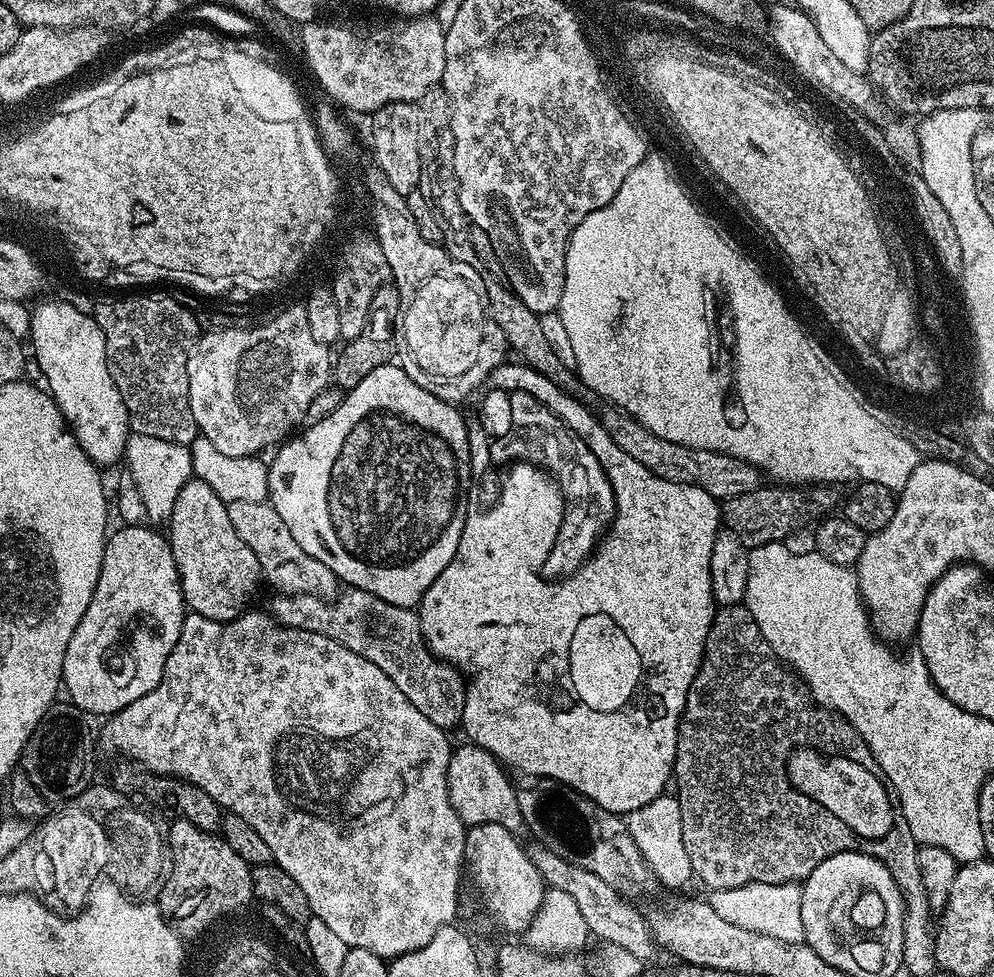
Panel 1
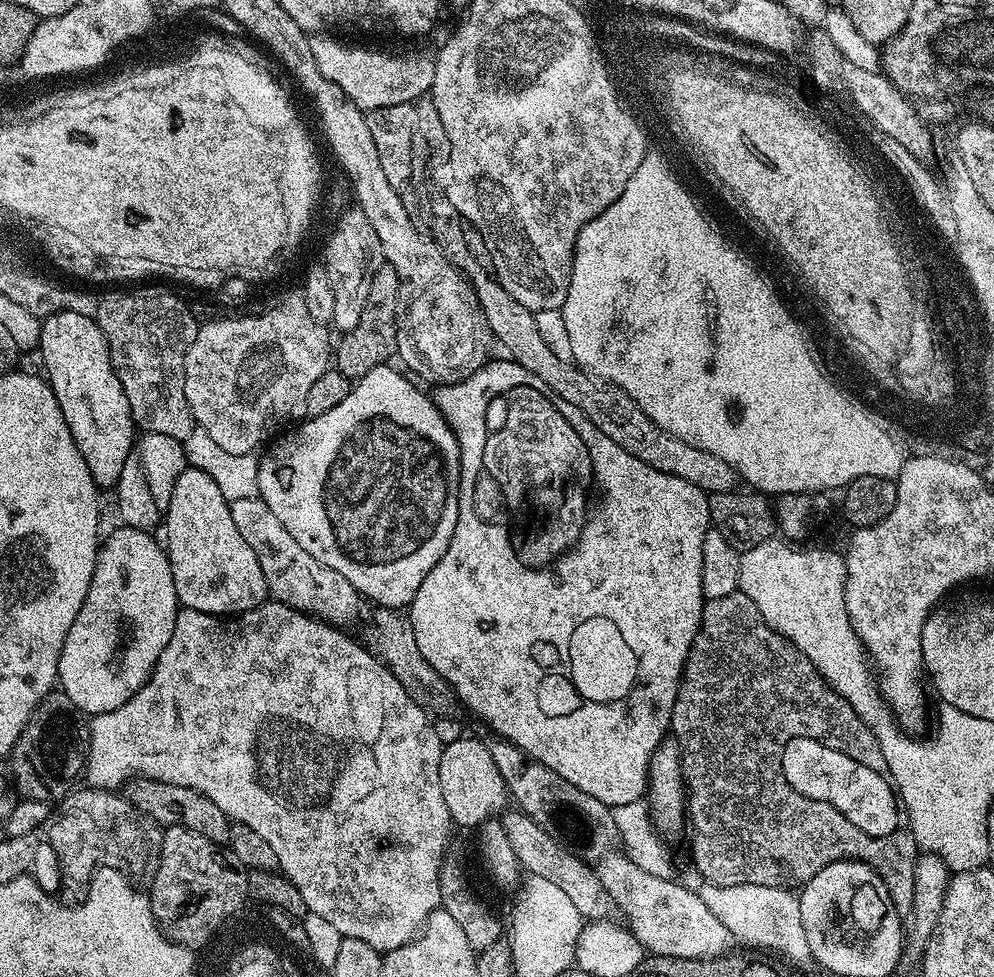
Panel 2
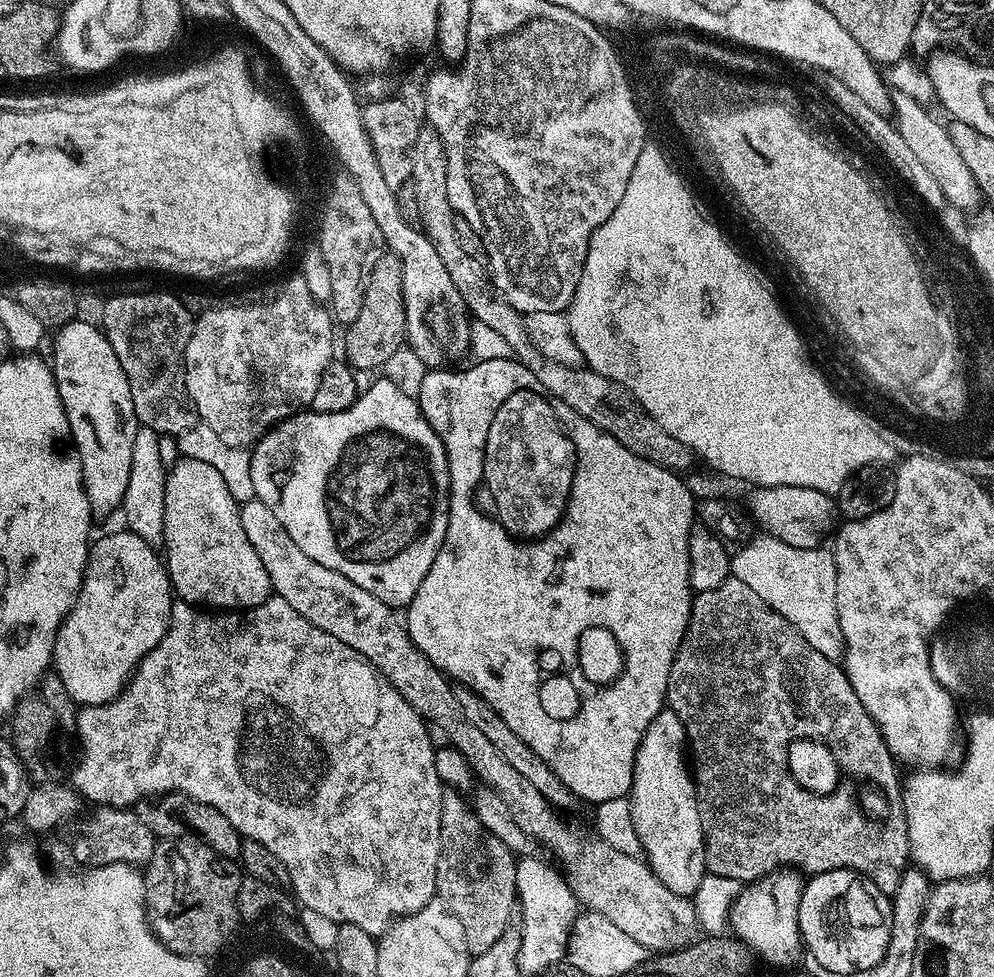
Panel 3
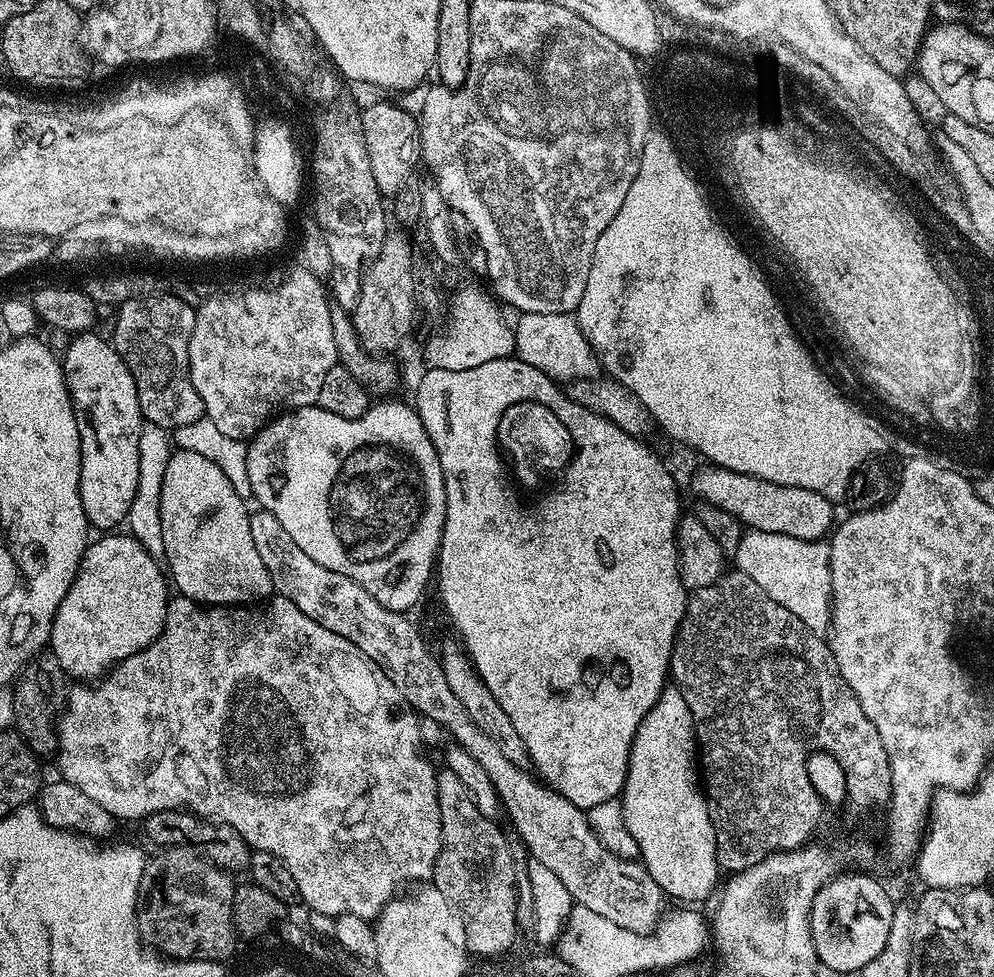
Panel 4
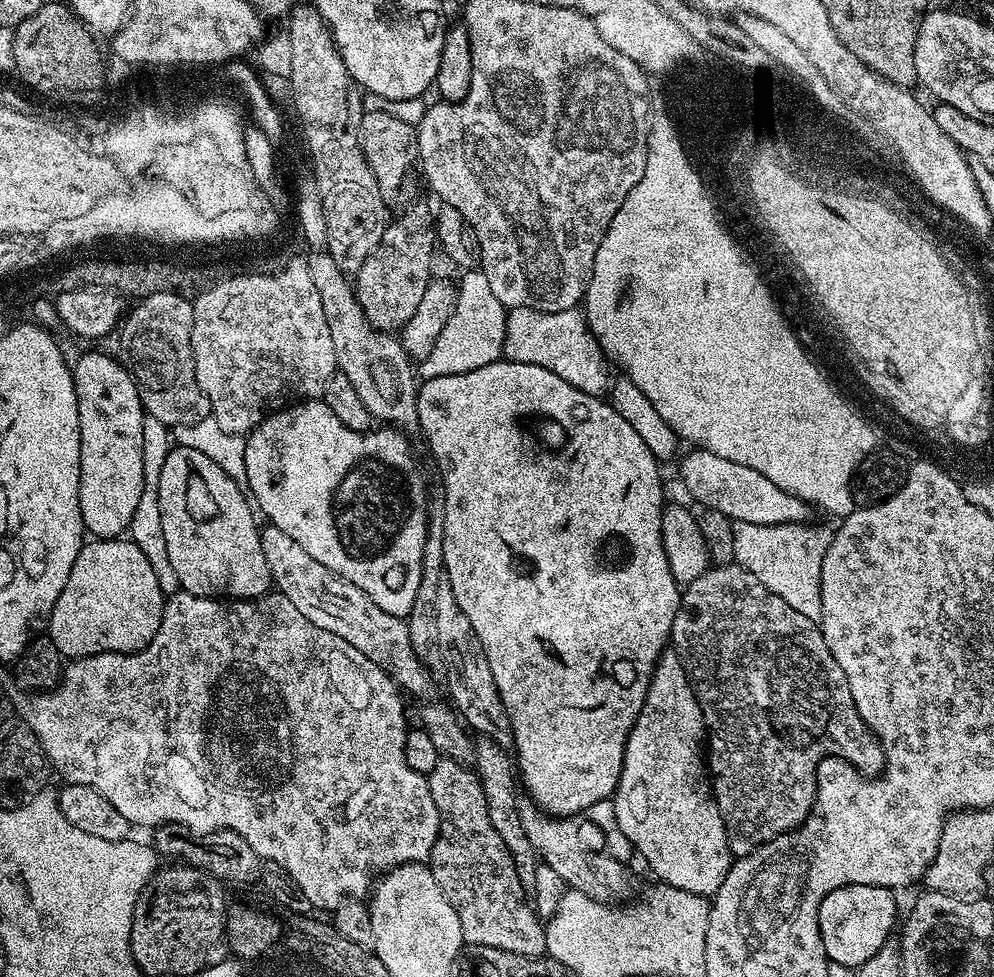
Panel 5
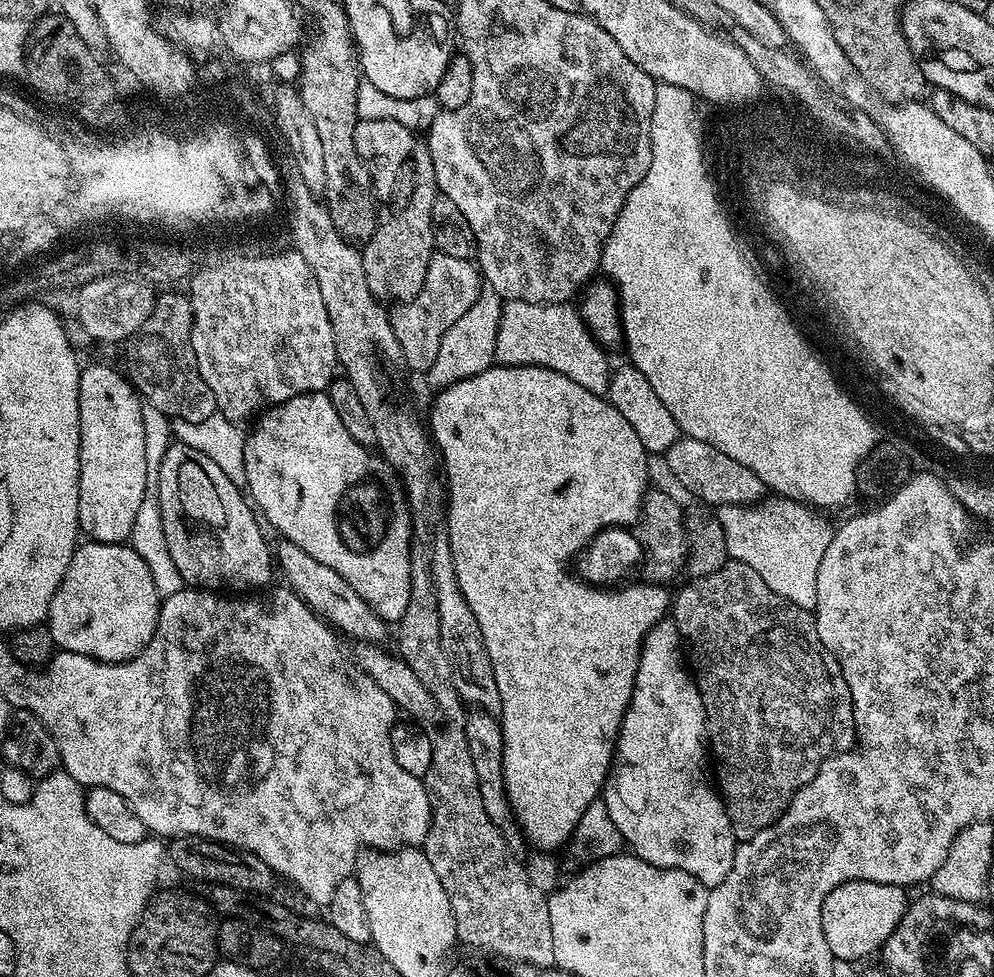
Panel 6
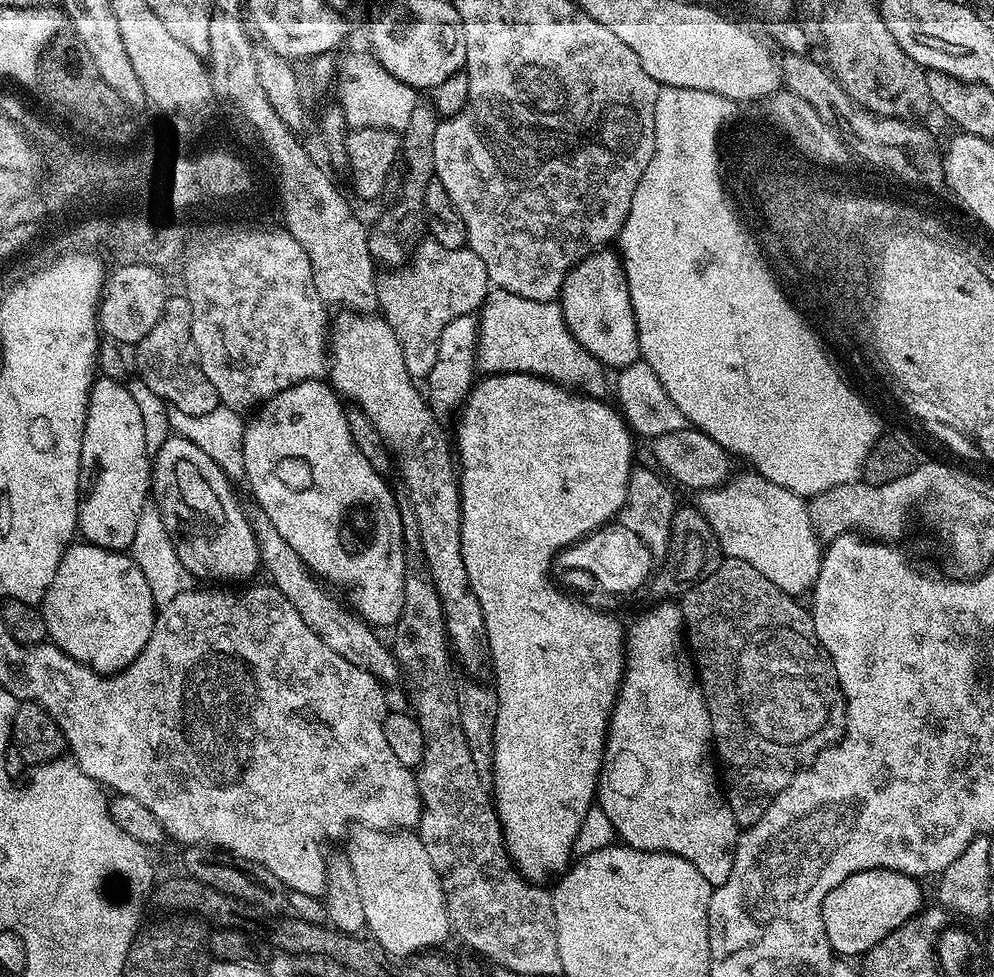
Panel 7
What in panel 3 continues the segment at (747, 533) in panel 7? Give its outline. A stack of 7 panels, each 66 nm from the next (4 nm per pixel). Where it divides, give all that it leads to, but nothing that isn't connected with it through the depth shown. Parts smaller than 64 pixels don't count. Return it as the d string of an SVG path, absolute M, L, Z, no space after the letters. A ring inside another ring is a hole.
M767 534L757 535L731 557L730 572L735 579L746 582L758 598L762 598L786 622L793 624L818 650L833 658L844 655L844 639L838 622L838 578L836 557L827 547L799 548L790 546Z

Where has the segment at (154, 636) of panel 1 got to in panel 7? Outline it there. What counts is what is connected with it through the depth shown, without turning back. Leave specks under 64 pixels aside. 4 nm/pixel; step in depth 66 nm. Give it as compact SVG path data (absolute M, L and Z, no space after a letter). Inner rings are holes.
M76 542L58 562L54 580L42 601L42 611L51 643L92 671L111 674L128 668L142 654L152 637L158 605L150 594L146 574L142 574L128 552Z

